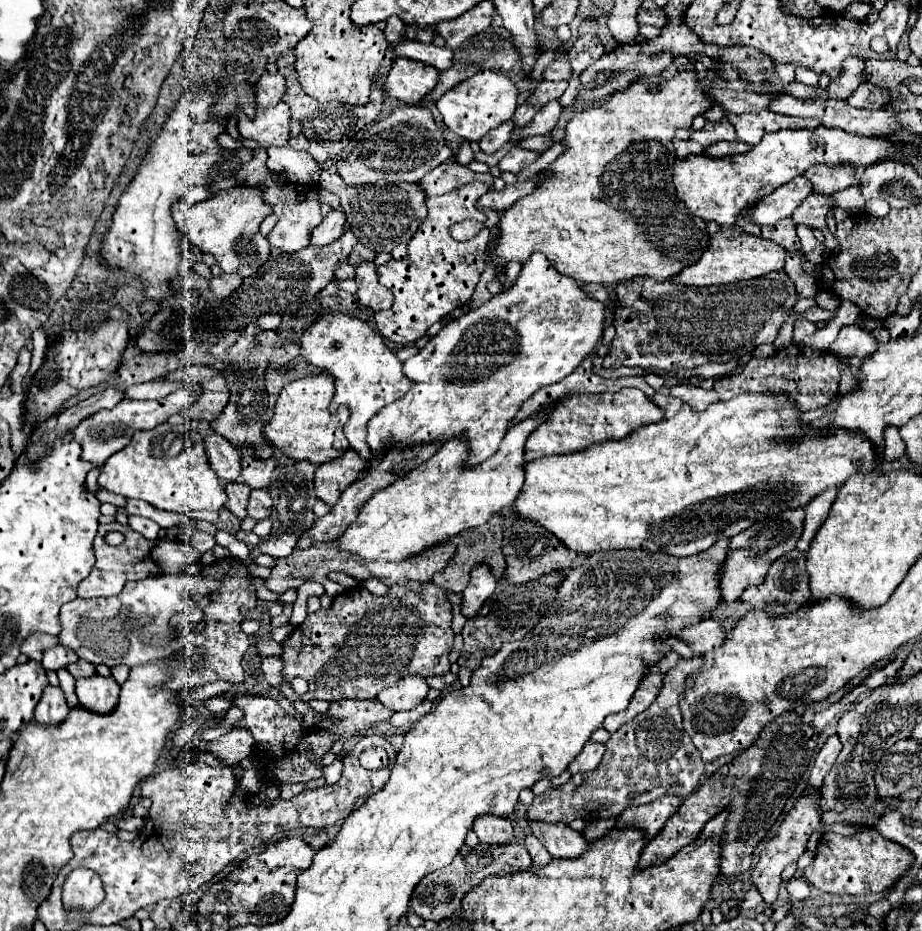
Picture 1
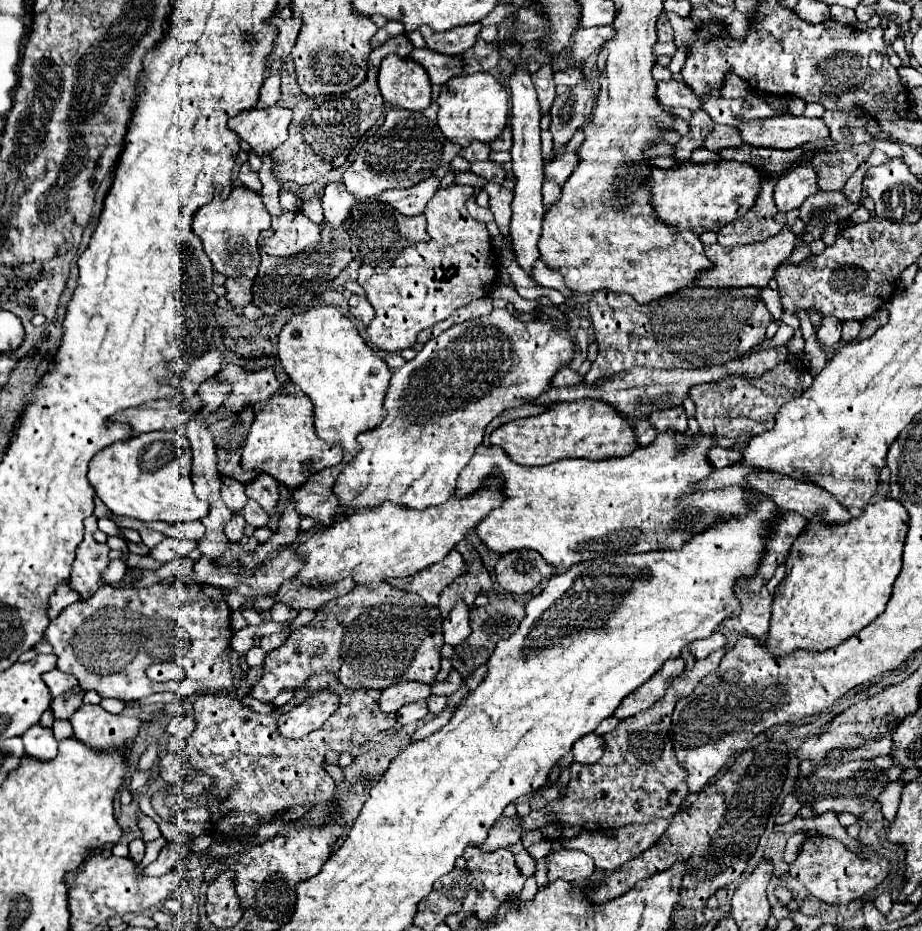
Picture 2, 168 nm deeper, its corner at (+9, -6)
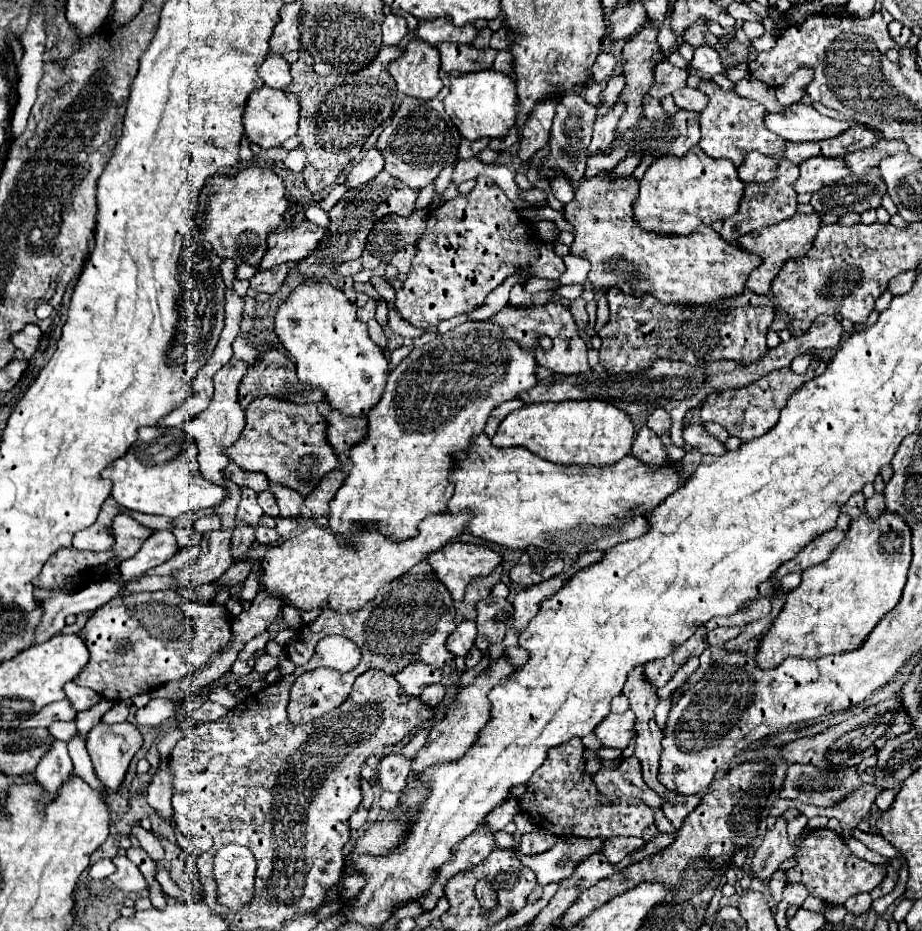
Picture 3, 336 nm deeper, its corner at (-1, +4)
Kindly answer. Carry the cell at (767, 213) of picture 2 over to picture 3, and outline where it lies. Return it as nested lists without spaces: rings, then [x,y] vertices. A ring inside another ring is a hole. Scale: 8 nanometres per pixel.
[[[780,161],[776,179],[766,181],[766,183],[748,183],[738,213],[734,213],[730,219],[724,221],[724,227],[722,227],[720,235],[726,241],[736,241],[740,235],[752,233],[752,231],[762,229],[762,227],[772,227],[772,225],[778,225],[780,221],[790,219],[796,213],[796,205],[798,205],[796,203],[796,193],[792,189],[792,183],[796,179],[798,179],[798,167],[792,165],[792,163]]]

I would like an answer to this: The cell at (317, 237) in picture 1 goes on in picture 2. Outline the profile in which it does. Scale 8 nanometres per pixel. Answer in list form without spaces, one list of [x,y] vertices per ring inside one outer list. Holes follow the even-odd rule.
[[[344,181],[328,183],[322,195],[324,223],[330,227],[340,227],[340,223],[350,215],[350,209],[356,201],[358,199],[344,187]]]

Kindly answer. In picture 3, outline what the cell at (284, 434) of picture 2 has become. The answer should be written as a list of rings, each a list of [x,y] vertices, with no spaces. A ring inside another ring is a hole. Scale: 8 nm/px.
[[[266,395],[246,407],[246,427],[242,437],[230,447],[230,459],[246,471],[260,471],[268,481],[282,483],[306,495],[326,473],[342,467],[326,439],[326,429],[328,423],[318,413],[316,403],[298,405]]]

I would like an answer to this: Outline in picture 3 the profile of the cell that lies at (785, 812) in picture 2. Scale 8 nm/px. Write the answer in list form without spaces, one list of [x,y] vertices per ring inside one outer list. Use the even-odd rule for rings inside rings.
[[[778,817],[774,829],[770,829],[762,841],[762,845],[756,849],[752,857],[752,873],[760,879],[772,877],[772,873],[780,867],[780,863],[794,855],[794,847],[788,841],[786,835],[788,821],[784,817]]]

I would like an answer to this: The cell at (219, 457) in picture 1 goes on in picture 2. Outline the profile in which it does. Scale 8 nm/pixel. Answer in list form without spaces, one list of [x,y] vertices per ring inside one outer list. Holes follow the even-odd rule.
[[[222,477],[222,499],[226,503],[226,507],[232,511],[232,513],[240,513],[244,503],[246,503],[246,493],[244,493],[244,485],[238,483],[236,479],[226,479]]]

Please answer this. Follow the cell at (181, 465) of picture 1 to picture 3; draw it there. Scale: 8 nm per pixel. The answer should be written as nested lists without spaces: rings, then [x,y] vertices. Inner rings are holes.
[[[142,427],[138,441],[128,449],[128,453],[114,463],[110,463],[102,477],[112,479],[112,497],[118,505],[132,511],[164,515],[176,519],[180,515],[196,513],[224,501],[226,489],[206,481],[198,471],[198,449],[194,439],[180,427]]]

